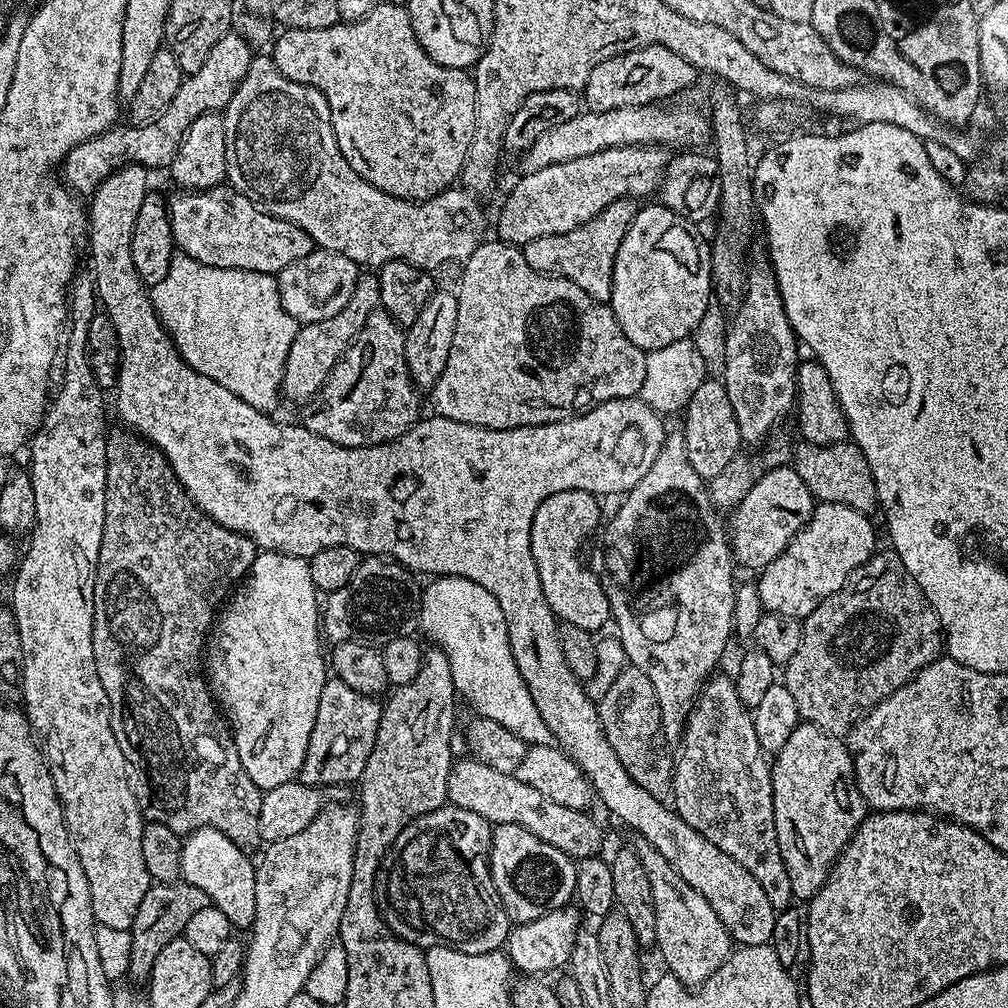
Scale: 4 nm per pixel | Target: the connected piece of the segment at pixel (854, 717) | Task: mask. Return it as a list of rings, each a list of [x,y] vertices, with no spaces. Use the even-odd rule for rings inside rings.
[[[895,550],[873,552],[866,563],[846,578],[841,588],[803,617],[802,623],[804,641],[794,658],[783,665],[782,683],[793,696],[801,721],[818,726],[832,736],[843,737],[869,708],[875,708],[887,696],[892,696],[894,690],[909,684],[916,673],[942,652],[938,614],[934,606],[930,606],[926,594],[922,594],[918,582],[914,582],[910,570],[902,566],[902,558],[898,558]]]

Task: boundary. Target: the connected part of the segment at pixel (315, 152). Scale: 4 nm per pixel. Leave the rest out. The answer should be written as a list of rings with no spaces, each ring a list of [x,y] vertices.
[[[253,55],[246,78],[242,78],[222,115],[226,130],[227,183],[272,216],[306,230],[317,249],[336,251],[359,266],[369,264],[372,270],[395,260],[434,270],[448,260],[463,262],[475,250],[478,237],[468,228],[460,229],[460,215],[468,216],[476,208],[472,201],[475,199],[467,191],[453,186],[417,203],[387,196],[378,186],[354,174],[354,166],[338,150],[326,98],[318,90],[283,76],[274,66],[271,55]]]

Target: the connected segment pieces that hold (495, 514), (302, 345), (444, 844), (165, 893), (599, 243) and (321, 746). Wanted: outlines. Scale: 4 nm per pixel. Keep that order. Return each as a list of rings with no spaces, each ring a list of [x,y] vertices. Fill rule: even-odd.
[[[125,164],[123,168],[110,174],[110,178],[106,178],[96,187],[90,197],[92,208],[90,204],[88,212],[86,248],[87,251],[92,251],[90,272],[94,277],[96,299],[102,305],[103,315],[108,316],[110,322],[114,322],[114,330],[118,334],[120,343],[120,373],[116,379],[114,395],[116,395],[116,412],[120,415],[121,422],[124,423],[121,425],[125,429],[131,430],[135,435],[149,440],[168,459],[176,479],[184,487],[184,491],[192,499],[192,503],[204,515],[230,530],[242,533],[243,536],[251,536],[257,549],[265,552],[284,552],[287,556],[307,558],[318,554],[318,550],[322,550],[326,546],[348,544],[354,551],[361,554],[391,558],[413,574],[425,572],[428,578],[461,576],[470,578],[470,582],[478,582],[478,586],[482,586],[482,590],[490,590],[490,594],[494,594],[494,598],[498,598],[498,606],[502,606],[502,614],[508,623],[510,650],[514,654],[514,662],[530,690],[530,696],[534,698],[534,706],[538,706],[542,720],[546,722],[559,747],[563,748],[584,772],[588,783],[592,785],[595,799],[599,803],[601,800],[622,823],[633,828],[633,833],[636,836],[646,838],[646,842],[650,842],[650,846],[654,846],[654,850],[658,850],[658,854],[662,854],[662,858],[666,858],[666,862],[670,862],[670,866],[674,866],[674,870],[678,870],[681,878],[685,882],[690,882],[690,886],[694,890],[698,890],[698,894],[702,894],[702,898],[706,898],[706,902],[710,902],[714,914],[718,914],[722,926],[726,926],[726,930],[737,945],[769,943],[777,914],[776,909],[772,907],[772,896],[769,889],[765,885],[763,888],[756,881],[755,874],[744,869],[747,867],[741,861],[730,858],[730,854],[718,850],[718,846],[714,846],[714,842],[702,838],[702,834],[698,834],[698,830],[694,830],[676,811],[666,806],[665,801],[654,798],[654,794],[648,793],[647,790],[642,790],[642,786],[638,786],[638,782],[634,782],[634,778],[630,778],[630,774],[626,774],[626,766],[622,766],[622,762],[618,762],[618,754],[614,754],[614,746],[610,746],[604,729],[600,727],[600,714],[597,705],[584,693],[585,685],[571,672],[566,658],[563,657],[562,646],[559,642],[558,621],[546,602],[546,594],[542,594],[542,582],[538,582],[538,570],[534,566],[534,558],[530,550],[530,526],[534,522],[534,510],[538,510],[538,506],[542,506],[542,502],[546,498],[550,498],[550,494],[558,494],[562,490],[586,490],[597,498],[616,495],[619,497],[621,494],[631,492],[634,486],[638,486],[638,482],[642,482],[642,478],[646,478],[646,470],[650,470],[650,466],[654,466],[654,458],[658,458],[658,450],[662,450],[662,442],[666,435],[666,427],[664,428],[663,422],[660,421],[663,420],[661,413],[655,412],[639,396],[631,396],[630,398],[607,400],[599,404],[597,408],[583,412],[580,416],[571,416],[568,420],[559,420],[553,424],[535,424],[529,428],[507,428],[506,430],[476,428],[472,424],[454,422],[445,416],[432,414],[429,415],[429,420],[427,418],[417,420],[397,440],[389,440],[386,444],[375,444],[369,448],[343,448],[310,430],[306,430],[303,423],[283,424],[280,420],[272,420],[276,418],[273,418],[269,413],[254,410],[254,406],[242,402],[242,398],[238,398],[238,394],[230,394],[230,390],[226,390],[226,386],[218,386],[218,382],[214,382],[214,378],[206,378],[206,374],[198,374],[198,370],[194,370],[181,358],[180,351],[169,340],[168,331],[164,329],[152,305],[149,289],[138,278],[138,270],[134,270],[134,258],[132,257],[134,222],[138,218],[138,210],[142,210],[142,202],[150,191],[148,176],[150,176],[149,169],[137,164]]]
[[[364,274],[359,277],[357,285],[354,286],[354,292],[350,295],[349,302],[334,317],[326,318],[325,321],[301,324],[297,327],[296,337],[290,346],[290,354],[286,358],[286,366],[284,367],[282,396],[285,401],[293,400],[297,406],[307,404],[319,392],[320,387],[324,385],[326,378],[332,373],[341,356],[344,355],[344,351],[354,343],[357,334],[364,328],[372,311],[380,307],[380,277],[376,274],[368,275],[372,276]]]
[[[445,806],[425,816],[419,816],[417,820],[412,820],[405,826],[402,834],[398,834],[398,838],[390,849],[390,855],[396,860],[396,866],[392,870],[392,876],[394,878],[390,878],[390,894],[386,894],[386,908],[389,908],[387,908],[387,911],[390,913],[392,919],[390,927],[393,932],[400,933],[402,930],[402,916],[404,916],[404,918],[410,920],[410,924],[416,924],[418,926],[418,930],[410,930],[407,939],[424,938],[424,946],[443,942],[448,947],[457,948],[466,954],[486,954],[487,952],[495,952],[503,949],[507,945],[510,931],[508,912],[505,910],[504,903],[500,900],[498,890],[494,886],[492,875],[490,874],[490,866],[488,865],[488,855],[490,854],[490,846],[492,845],[492,830],[493,825],[489,824],[486,818],[474,814],[474,810],[462,810],[461,808],[453,808],[451,806]]]
[[[183,882],[153,883],[152,887],[146,890],[146,898],[142,898],[142,906],[138,906],[138,914],[134,914],[130,929],[132,941],[127,975],[140,982],[147,981],[154,966],[154,958],[158,958],[162,946],[170,946],[170,942],[181,939],[186,922],[190,922],[190,918],[198,914],[198,910],[206,910],[209,906],[206,890],[198,890],[198,886]]]
[[[625,198],[610,202],[610,206],[606,206],[606,210],[602,210],[593,220],[566,234],[543,236],[523,245],[526,262],[530,262],[534,270],[546,272],[549,276],[561,276],[582,286],[582,290],[586,290],[590,298],[600,304],[608,304],[612,298],[612,275],[618,246],[622,246],[622,238],[626,238],[626,230],[637,211],[638,204],[635,199]]]
[[[325,679],[322,698],[318,698],[318,714],[300,767],[299,783],[325,790],[331,790],[335,784],[355,785],[366,770],[370,750],[374,750],[381,707],[377,697],[358,694],[358,690],[350,690],[341,680]]]

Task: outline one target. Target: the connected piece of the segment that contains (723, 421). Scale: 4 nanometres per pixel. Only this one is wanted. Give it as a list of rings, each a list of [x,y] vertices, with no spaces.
[[[706,378],[698,390],[690,398],[687,408],[683,409],[684,425],[682,431],[686,442],[686,458],[690,458],[690,466],[698,470],[698,474],[708,482],[712,476],[721,473],[730,460],[735,456],[741,455],[742,445],[738,434],[738,418],[734,418],[734,406],[730,406],[730,394],[726,394],[723,383],[719,379]]]

